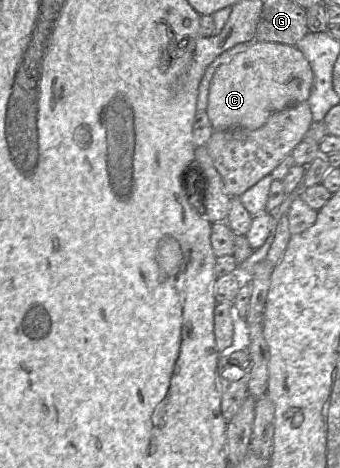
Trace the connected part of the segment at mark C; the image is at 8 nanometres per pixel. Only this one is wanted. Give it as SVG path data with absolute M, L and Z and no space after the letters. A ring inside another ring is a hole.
M257 40L249 42L251 44L245 51L236 54L229 62L216 69L210 82L206 113L214 131L233 128L257 130L273 113L307 101L309 98L313 73L308 61L295 46Z

